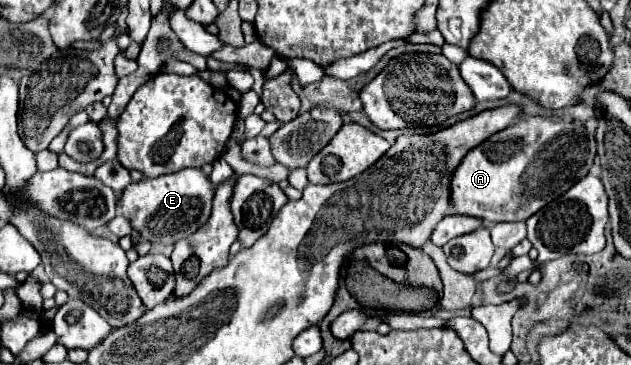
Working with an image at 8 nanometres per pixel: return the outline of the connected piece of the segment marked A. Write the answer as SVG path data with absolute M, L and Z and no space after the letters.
M521 117L519 123L495 133L461 159L449 185L453 205L447 215L477 217L485 225L527 221L589 173L595 151L595 139L581 123L553 121L549 117Z

